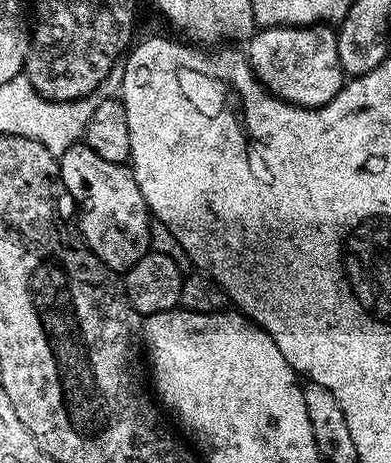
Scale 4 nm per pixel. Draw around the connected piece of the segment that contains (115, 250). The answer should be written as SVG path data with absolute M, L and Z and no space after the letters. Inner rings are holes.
M85 144L68 148L60 155L60 173L62 182L66 186L66 193L78 205L77 229L80 237L90 247L98 259L111 272L125 272L134 267L140 259L151 249L150 227L152 215L146 209L146 201L134 179L134 171L126 164L112 164L112 160L103 160L92 152Z

